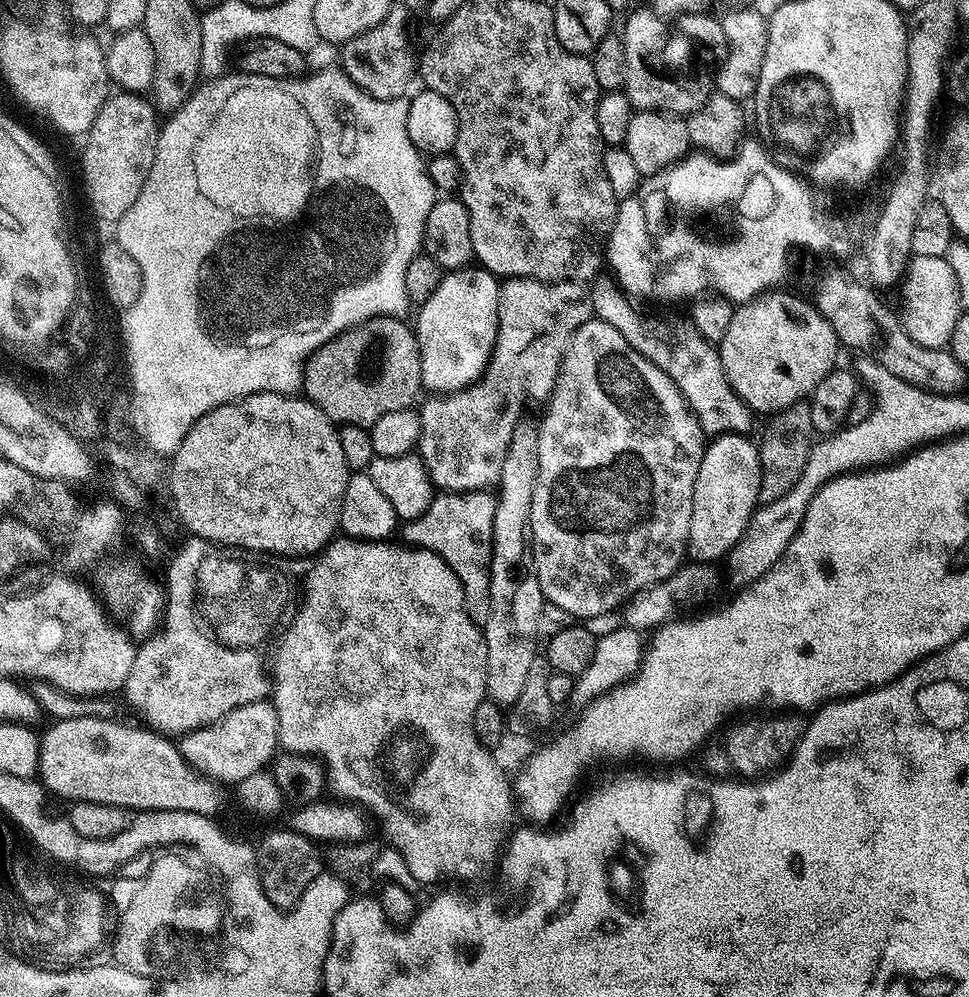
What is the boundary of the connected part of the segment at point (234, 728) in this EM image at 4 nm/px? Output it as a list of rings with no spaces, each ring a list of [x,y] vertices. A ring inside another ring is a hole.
[[[265,698],[238,706],[222,718],[179,737],[180,756],[191,768],[221,785],[239,786],[250,774],[263,772],[273,763],[278,752],[278,714],[275,703]]]

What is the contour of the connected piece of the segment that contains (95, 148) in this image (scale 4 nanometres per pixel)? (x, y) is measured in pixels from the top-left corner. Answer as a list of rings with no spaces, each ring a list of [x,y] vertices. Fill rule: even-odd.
[[[117,91],[109,95],[100,120],[88,148],[88,184],[91,184],[92,200],[102,216],[113,218],[126,214],[144,173],[154,166],[154,150],[158,146],[161,121],[156,120],[157,109],[135,92]],[[117,95],[117,96],[116,96]]]

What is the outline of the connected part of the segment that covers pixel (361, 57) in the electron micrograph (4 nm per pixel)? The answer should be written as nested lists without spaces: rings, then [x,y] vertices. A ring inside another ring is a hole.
[[[400,2],[393,3],[378,26],[366,30],[366,34],[358,34],[358,38],[350,38],[339,52],[342,71],[361,90],[378,100],[401,99],[418,68],[418,56],[412,53],[412,36],[408,33],[408,12]]]

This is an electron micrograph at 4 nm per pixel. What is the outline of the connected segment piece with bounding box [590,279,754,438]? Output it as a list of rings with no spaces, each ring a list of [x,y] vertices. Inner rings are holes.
[[[601,279],[591,289],[593,313],[606,321],[638,354],[642,354],[658,370],[662,370],[678,386],[684,395],[692,413],[698,418],[702,430],[709,437],[715,438],[725,434],[744,434],[752,424],[754,413],[744,405],[744,400],[730,386],[720,361],[720,353],[707,340],[698,334],[698,330],[687,319],[684,320],[643,320],[632,309],[633,301],[628,299],[611,279]],[[600,284],[600,285],[599,285]],[[632,303],[632,304],[631,304]]]

